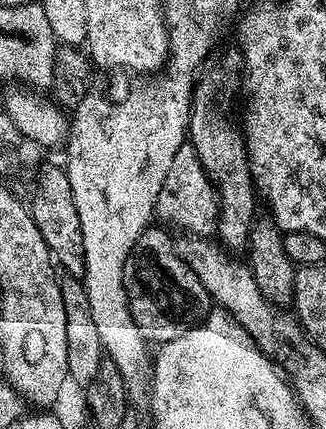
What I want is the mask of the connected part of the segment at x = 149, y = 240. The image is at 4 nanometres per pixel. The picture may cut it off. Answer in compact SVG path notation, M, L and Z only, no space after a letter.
M148 226L123 266L123 284L131 316L151 345L162 345L181 337L188 327L196 327L207 318L207 312L213 307L213 300L201 285L197 273L193 273L190 265L175 251L175 239L166 233L162 226Z

